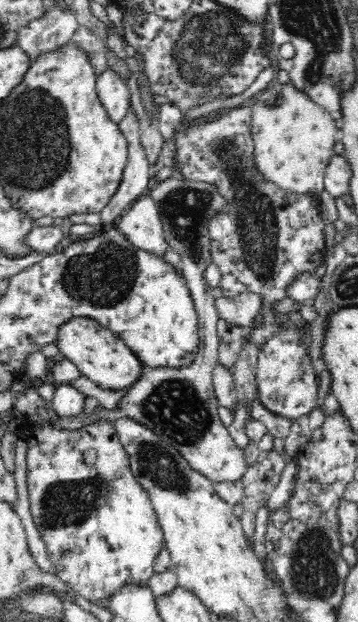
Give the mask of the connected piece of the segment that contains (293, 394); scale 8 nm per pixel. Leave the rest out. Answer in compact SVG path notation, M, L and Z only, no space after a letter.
M305 320L283 322L281 329L260 345L257 354L256 389L260 401L271 412L292 420L308 415L319 399L319 375L313 366L311 346L303 337L309 325Z

